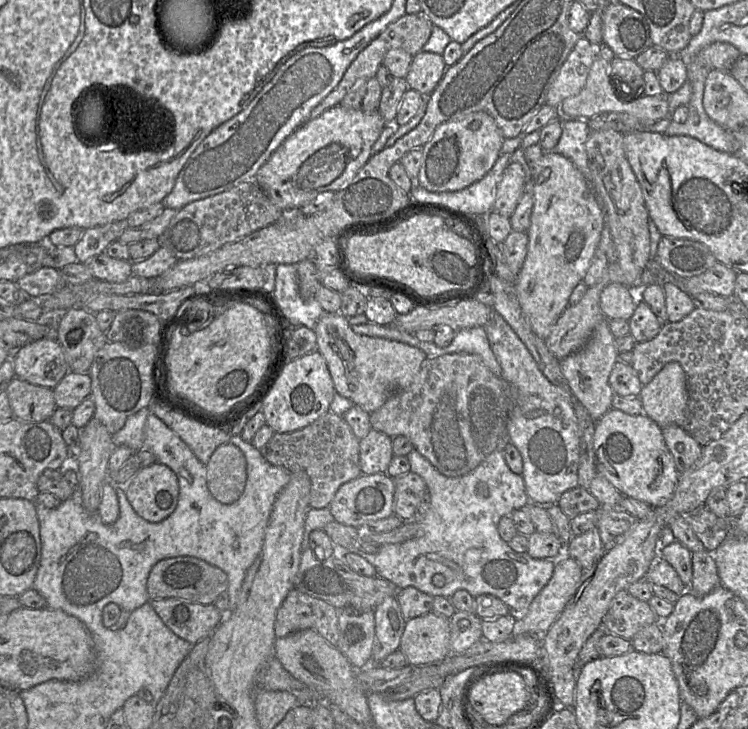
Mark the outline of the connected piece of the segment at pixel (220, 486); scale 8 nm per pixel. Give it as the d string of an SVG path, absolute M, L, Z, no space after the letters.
M230 442L216 448L206 464L207 486L220 503L230 505L244 492L247 463L243 452Z

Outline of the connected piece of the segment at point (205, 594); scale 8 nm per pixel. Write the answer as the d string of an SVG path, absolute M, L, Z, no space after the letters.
M190 556L162 559L150 571L147 591L152 599L180 598L188 602L213 604L228 589L228 576L218 567Z

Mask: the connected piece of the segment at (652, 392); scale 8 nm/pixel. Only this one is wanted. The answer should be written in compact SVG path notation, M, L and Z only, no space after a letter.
M678 362L667 363L639 395L643 413L661 428L677 425L686 430L687 376Z

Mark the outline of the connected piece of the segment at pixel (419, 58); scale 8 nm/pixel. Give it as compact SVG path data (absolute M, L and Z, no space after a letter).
M420 51L413 57L405 77L409 89L428 97L436 88L446 71L446 64L440 54Z

